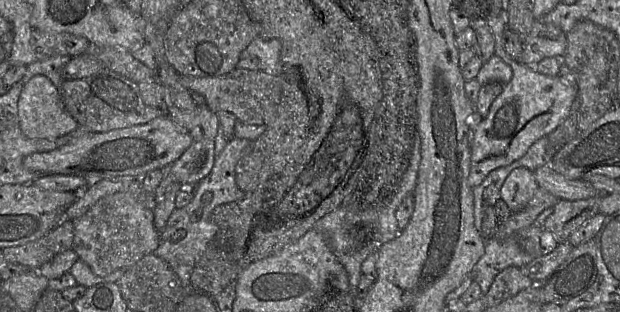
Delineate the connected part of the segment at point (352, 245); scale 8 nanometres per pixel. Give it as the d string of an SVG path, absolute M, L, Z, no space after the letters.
M417 131L413 146L410 165L403 180L388 203L385 204L362 204L360 202L345 202L339 208L324 215L313 226L312 229L320 231L327 239L334 254L344 266L348 277L349 292L357 293L361 267L364 260L372 253L378 251L379 247L394 240L400 234L400 228L395 216L397 208L402 201L413 194L418 178L418 169L421 162L421 138Z

